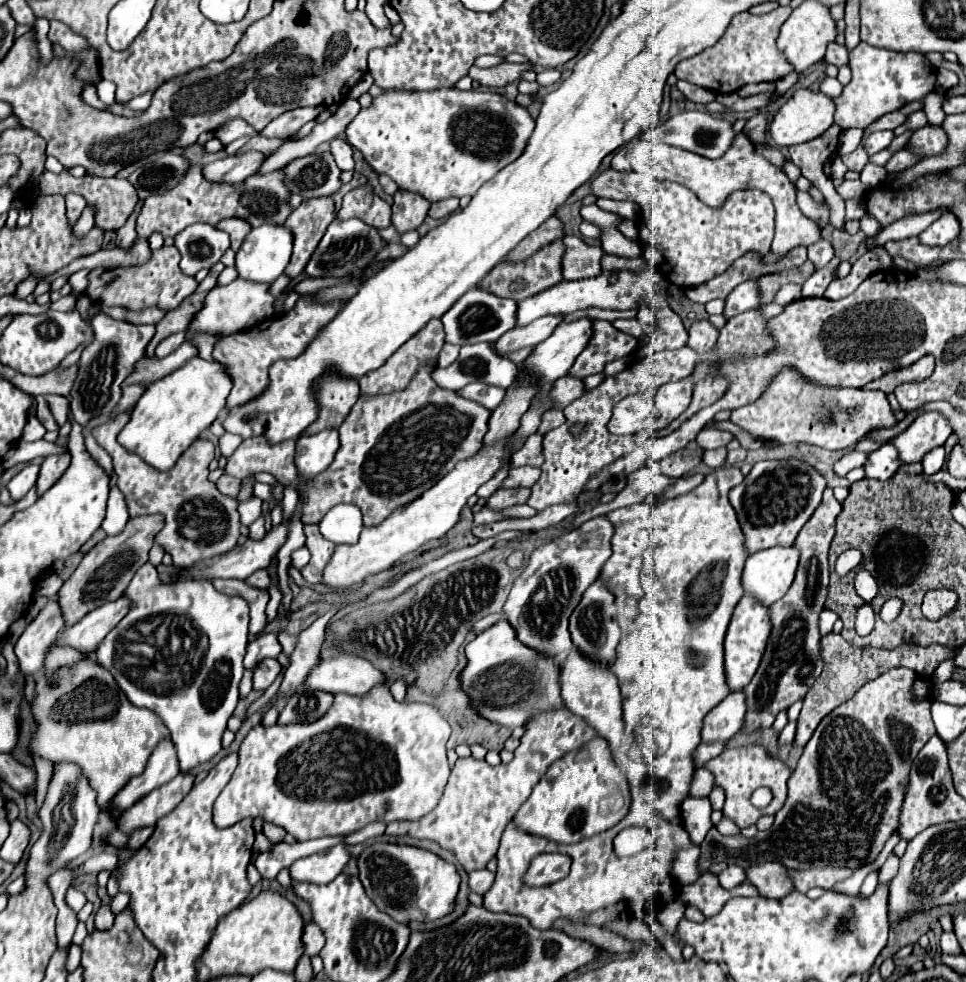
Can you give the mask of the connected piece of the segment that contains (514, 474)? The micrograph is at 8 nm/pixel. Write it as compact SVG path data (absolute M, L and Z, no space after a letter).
M510 467L506 479L500 487L516 489L516 487L532 487L540 477L540 469L536 467Z

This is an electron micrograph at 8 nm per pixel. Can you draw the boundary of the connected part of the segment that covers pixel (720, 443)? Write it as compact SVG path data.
M706 425L698 437L696 437L696 443L702 447L702 449L718 449L718 447L726 447L732 439L732 433L728 431L720 431L716 427L710 427Z

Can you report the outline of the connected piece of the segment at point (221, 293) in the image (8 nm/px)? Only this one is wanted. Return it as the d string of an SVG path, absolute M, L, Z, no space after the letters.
M236 279L230 285L216 287L208 293L202 311L190 323L190 333L208 333L208 335L232 335L238 329L250 329L264 321L266 317L274 315L274 301L276 297L270 295L270 285L266 283L250 283L244 279Z

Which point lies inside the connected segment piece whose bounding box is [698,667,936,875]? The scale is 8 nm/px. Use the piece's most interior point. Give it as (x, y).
(844, 798)

